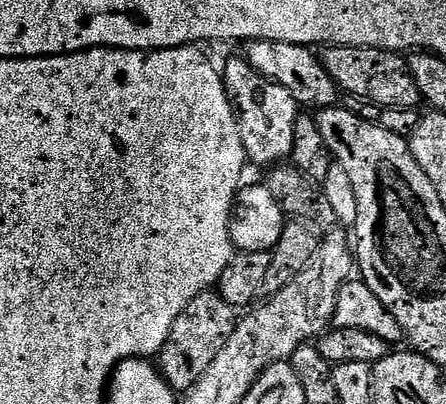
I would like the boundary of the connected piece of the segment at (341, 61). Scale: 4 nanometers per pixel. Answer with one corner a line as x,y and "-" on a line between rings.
331,47
320,52
321,64
338,88
377,107
413,107
422,102
419,89
409,72
408,62
398,52
374,47

